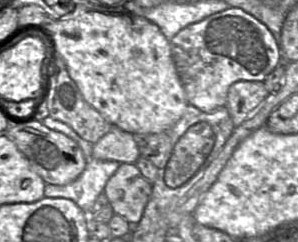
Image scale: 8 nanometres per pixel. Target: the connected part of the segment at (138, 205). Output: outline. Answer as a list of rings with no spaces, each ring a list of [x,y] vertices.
[[[127,163],[120,164],[117,171],[107,181],[103,191],[114,214],[123,217],[132,226],[135,226],[141,220],[151,193],[152,184],[143,177],[135,164]]]

